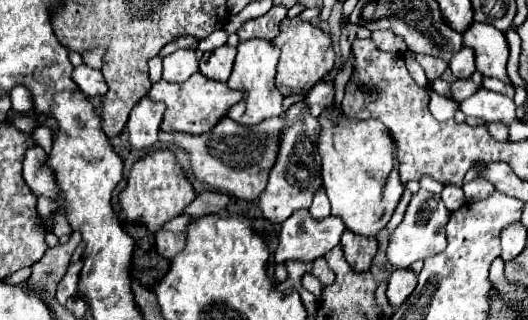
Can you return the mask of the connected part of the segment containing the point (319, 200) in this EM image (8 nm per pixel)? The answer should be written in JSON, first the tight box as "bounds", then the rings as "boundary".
{"bounds":[310,189,330,221],"boundary":[[[320,189],[320,191],[314,195],[312,207],[310,207],[310,215],[312,215],[314,219],[318,219],[318,221],[330,215],[330,201],[328,201],[324,189]]]}

